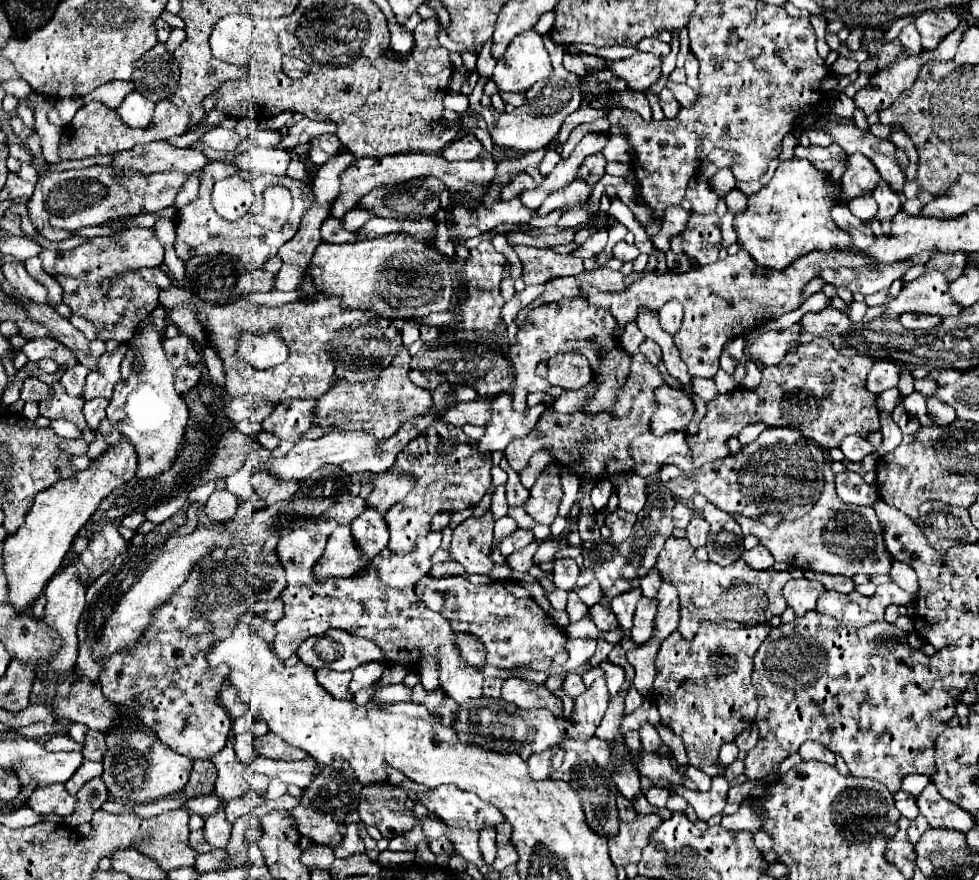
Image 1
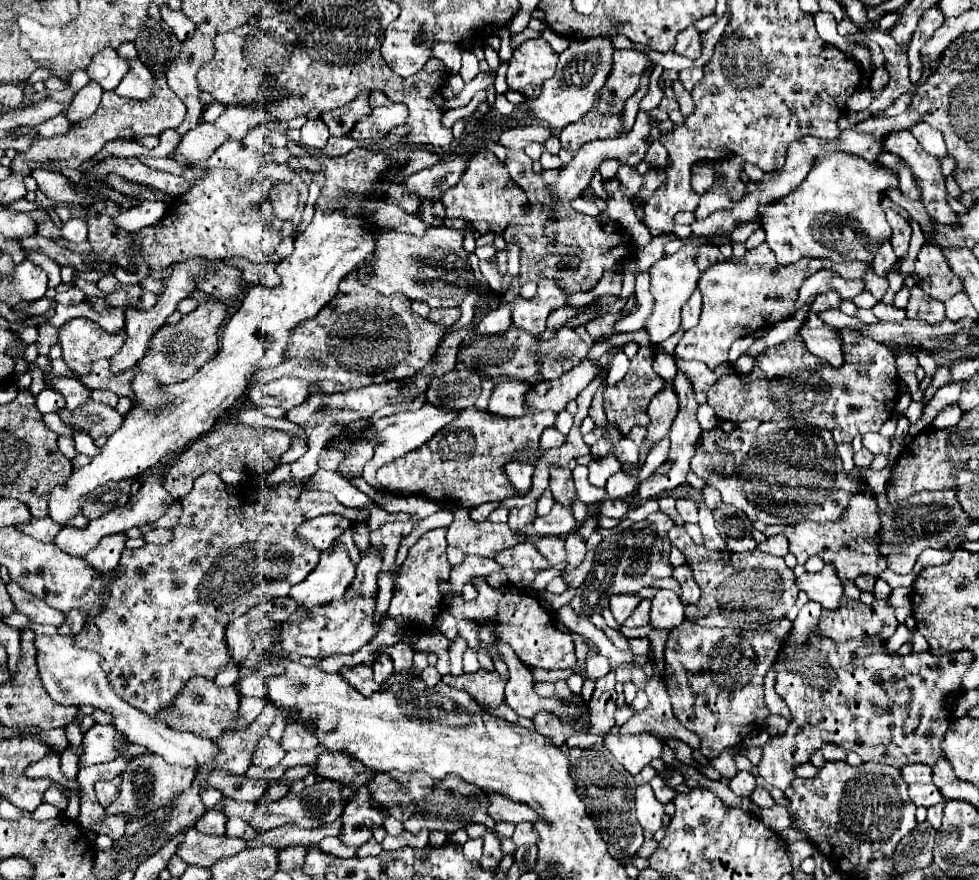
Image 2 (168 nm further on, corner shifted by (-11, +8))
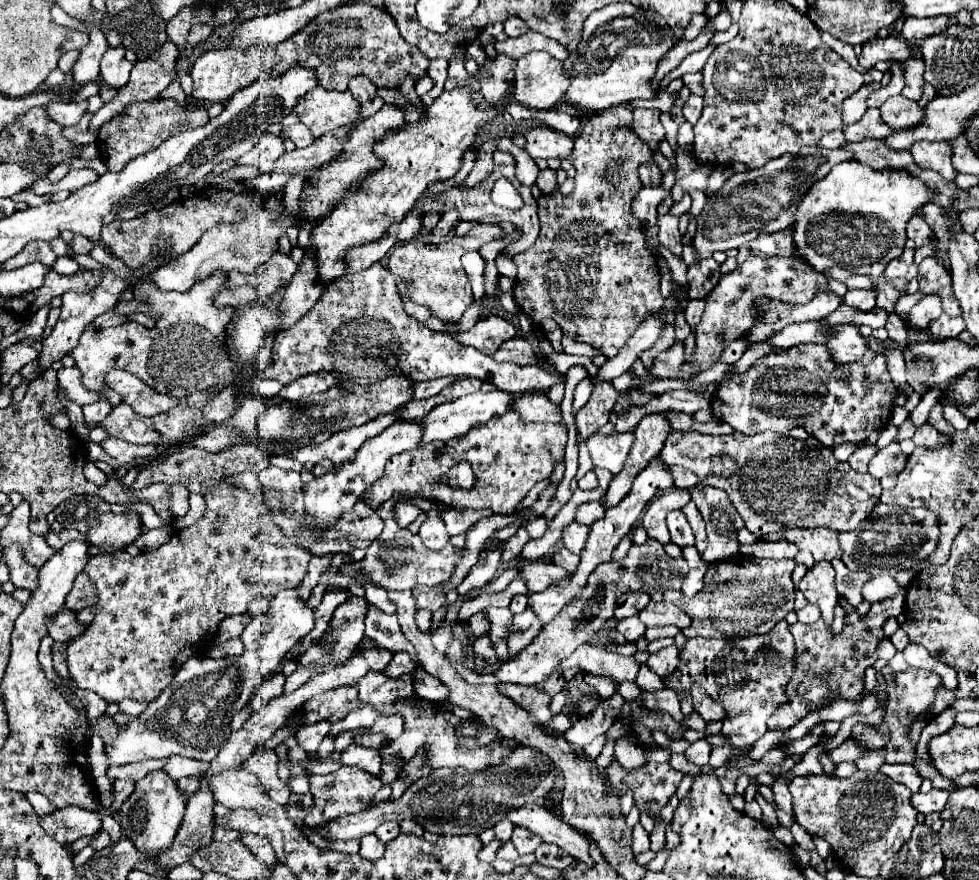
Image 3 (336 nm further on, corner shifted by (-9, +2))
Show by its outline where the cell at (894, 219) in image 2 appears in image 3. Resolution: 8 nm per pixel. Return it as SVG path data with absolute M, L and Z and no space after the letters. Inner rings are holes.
M907 243L907 245L905 245L905 251L903 251L903 255L901 255L899 259L893 259L893 261L889 261L889 265L885 267L885 277L887 277L887 279L905 277L905 275L907 275L907 269L909 269L909 265L913 263L915 249L917 249L917 245L915 245L915 243Z

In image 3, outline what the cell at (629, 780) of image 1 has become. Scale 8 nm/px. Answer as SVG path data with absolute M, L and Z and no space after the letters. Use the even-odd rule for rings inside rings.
M637 823L633 827L633 843L631 843L631 853L637 857L641 853L649 851L649 835L645 833L645 829L641 827L641 823Z

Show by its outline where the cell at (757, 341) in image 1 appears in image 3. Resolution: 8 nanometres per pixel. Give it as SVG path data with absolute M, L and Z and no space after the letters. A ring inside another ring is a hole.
M837 325L837 335L827 343L833 359L837 363L853 363L859 361L867 351L867 339L859 333L859 327L855 325Z

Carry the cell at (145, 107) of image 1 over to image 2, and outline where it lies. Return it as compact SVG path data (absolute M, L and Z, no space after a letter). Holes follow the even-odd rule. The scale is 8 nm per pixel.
M133 59L129 63L131 63L131 69L121 79L121 83L117 85L115 93L119 97L125 97L125 99L145 101L153 93L153 75L147 71L147 67L139 59Z

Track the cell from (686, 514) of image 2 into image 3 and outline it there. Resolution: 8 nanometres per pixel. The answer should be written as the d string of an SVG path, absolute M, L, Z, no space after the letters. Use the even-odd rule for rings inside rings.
M671 511L667 515L667 527L671 533L671 541L675 545L679 545L681 549L693 545L693 531L691 531L691 525L687 523L683 511Z

